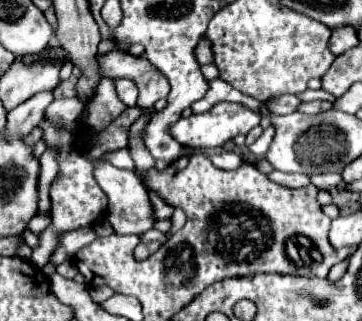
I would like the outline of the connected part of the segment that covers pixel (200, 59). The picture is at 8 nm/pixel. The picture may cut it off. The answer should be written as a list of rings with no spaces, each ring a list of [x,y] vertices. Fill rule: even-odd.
[[[201,37],[197,49],[195,49],[195,57],[197,57],[197,63],[213,63],[213,53],[211,53],[211,45],[205,37]]]

